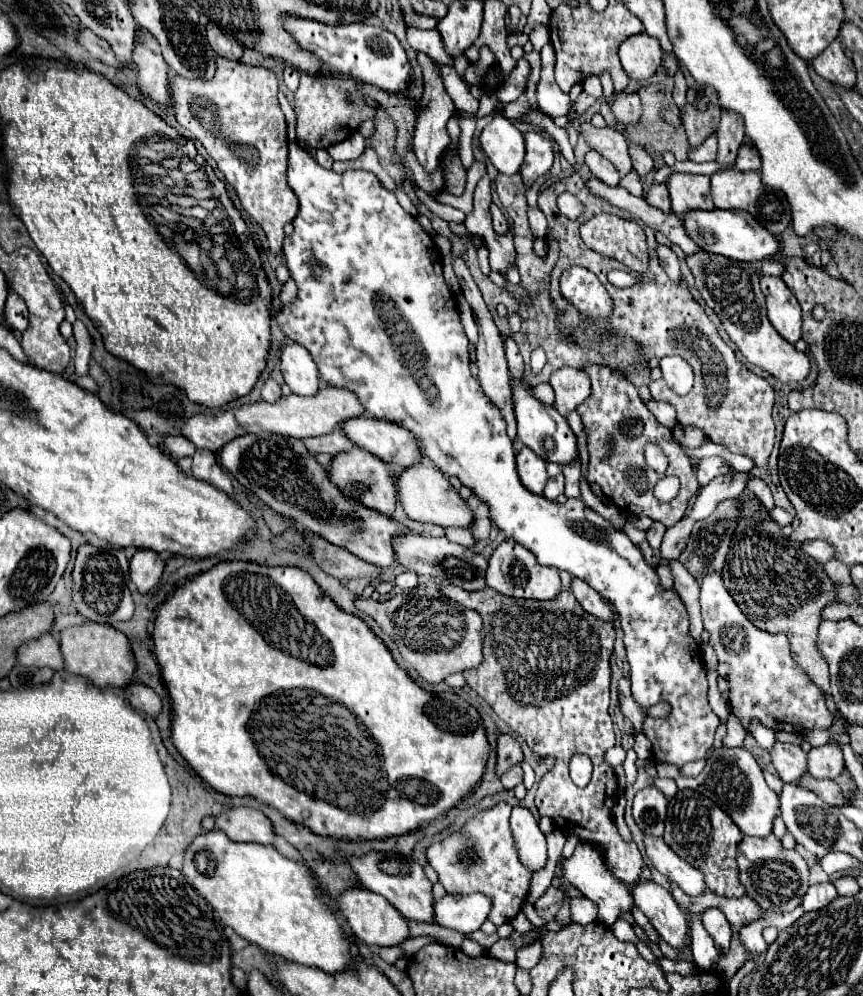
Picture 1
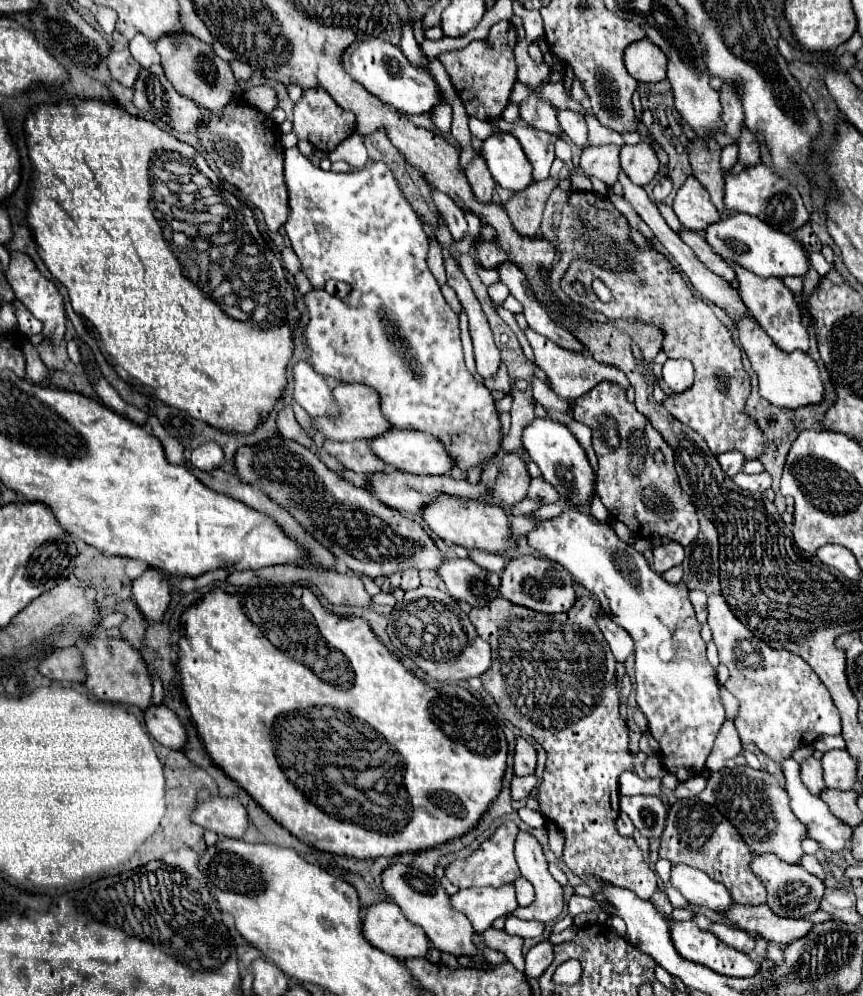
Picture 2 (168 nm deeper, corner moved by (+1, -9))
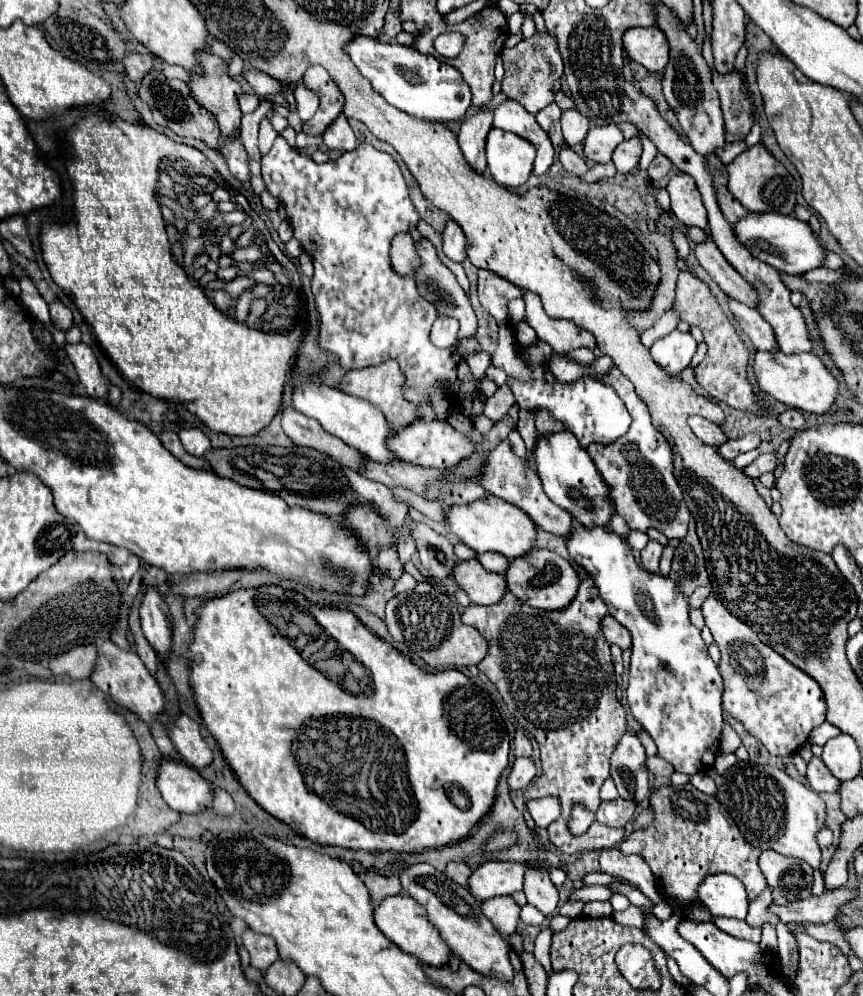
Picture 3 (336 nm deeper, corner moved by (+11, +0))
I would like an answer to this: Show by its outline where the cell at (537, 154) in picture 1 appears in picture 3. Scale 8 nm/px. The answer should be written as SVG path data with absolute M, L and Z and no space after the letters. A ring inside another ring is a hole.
M505 99L495 109L493 127L517 133L517 135L529 139L537 147L537 159L535 159L533 175L543 175L551 167L553 157L555 157L553 143L551 143L549 135L539 127L537 119L533 115L529 115L529 111L525 111L521 107L521 103L517 103L513 99Z

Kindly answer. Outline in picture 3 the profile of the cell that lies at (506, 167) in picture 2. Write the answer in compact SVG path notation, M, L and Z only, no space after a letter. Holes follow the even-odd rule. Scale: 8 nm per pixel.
M491 129L487 137L487 161L491 177L503 187L527 183L533 171L535 147L527 139L503 129Z

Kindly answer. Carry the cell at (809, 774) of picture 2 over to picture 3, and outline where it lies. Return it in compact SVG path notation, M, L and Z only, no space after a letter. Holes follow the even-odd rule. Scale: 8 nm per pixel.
M813 757L807 765L807 775L805 775L807 783L817 791L825 791L825 793L837 793L837 787L841 785L841 781L837 777L831 775L831 771L825 767L825 763L819 757Z

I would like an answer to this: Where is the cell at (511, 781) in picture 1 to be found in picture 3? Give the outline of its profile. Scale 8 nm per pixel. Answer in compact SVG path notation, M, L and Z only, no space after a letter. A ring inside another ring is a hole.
M517 757L513 763L513 769L511 769L511 775L509 775L509 787L511 789L525 789L533 781L535 773L537 773L537 769L535 769L533 759Z

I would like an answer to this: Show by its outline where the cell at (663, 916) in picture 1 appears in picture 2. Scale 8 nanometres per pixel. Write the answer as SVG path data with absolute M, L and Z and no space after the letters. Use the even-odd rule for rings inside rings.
M669 918L669 934L679 956L695 964L703 964L717 974L743 978L753 976L759 968L743 952L725 946L711 932L701 930L695 922L677 922Z

